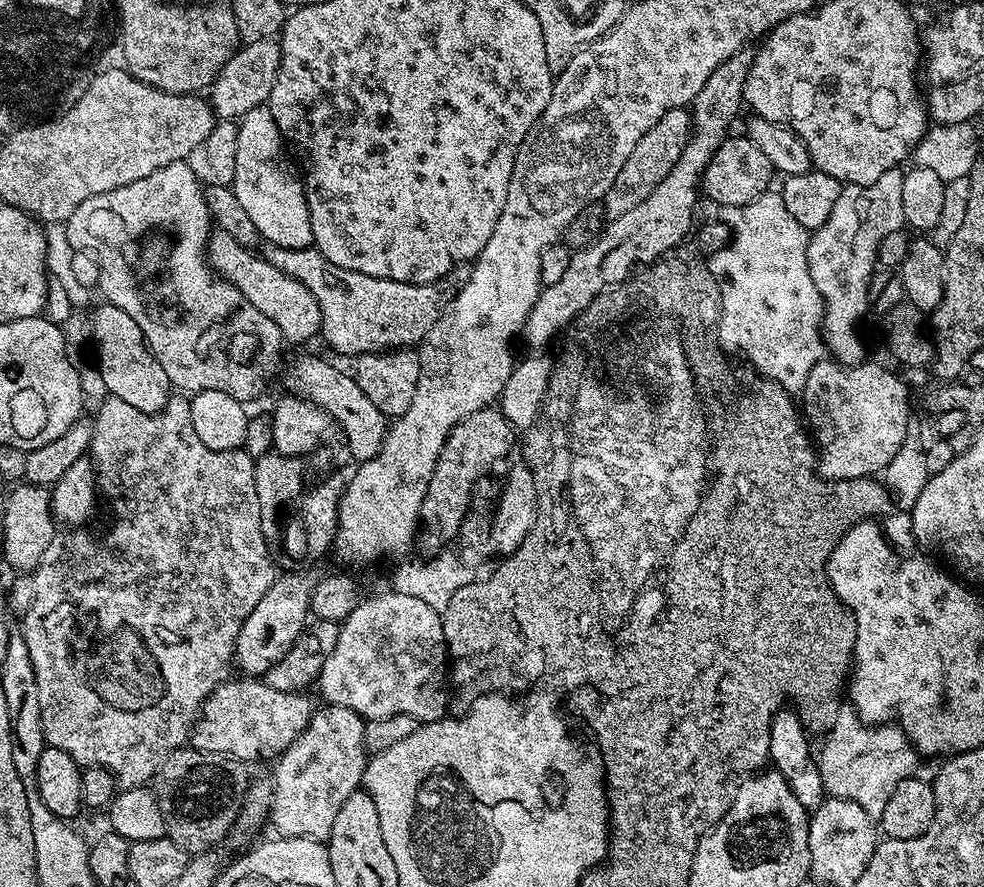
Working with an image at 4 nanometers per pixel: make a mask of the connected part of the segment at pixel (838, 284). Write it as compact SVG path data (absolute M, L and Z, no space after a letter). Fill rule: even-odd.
M891 168L886 170L886 174L882 174L882 178L878 178L878 182L870 182L870 186L858 186L850 184L841 187L838 194L838 202L834 202L834 210L830 210L830 218L826 218L826 222L822 222L820 228L815 229L808 237L808 269L810 270L810 278L814 280L814 286L818 288L818 294L824 300L824 322L822 325L822 335L827 348L833 357L842 365L857 365L865 359L864 344L860 341L860 332L856 327L860 324L860 319L864 316L864 311L869 311L868 288L872 285L872 277L877 271L876 255L878 254L878 246L882 242L882 238L886 238L886 234L891 232L899 232L905 227L904 215L902 214L902 182L904 181L904 172L900 168Z

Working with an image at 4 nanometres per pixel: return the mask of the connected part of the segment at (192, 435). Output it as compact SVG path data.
M184 394L169 395L166 406L160 412L143 412L137 410L135 406L130 406L127 402L122 402L122 398L114 398L106 395L104 399L99 401L96 416L92 420L92 447L90 449L90 459L92 466L96 470L96 486L101 497L104 496L112 503L112 525L104 532L104 537L95 536L89 529L84 526L76 526L71 530L57 531L55 538L50 542L50 546L46 546L46 554L42 554L42 562L38 562L35 570L34 582L34 602L30 606L30 610L22 618L22 631L26 638L26 646L30 649L30 662L34 662L34 678L38 678L38 702L42 702L42 730L47 747L57 748L66 754L70 754L70 758L74 758L74 762L84 768L104 768L107 772L111 772L116 777L116 783L121 789L139 788L147 785L149 781L155 777L156 771L162 766L162 762L166 762L166 758L171 752L185 747L189 743L190 737L194 731L194 725L199 717L200 710L204 706L205 700L211 696L214 689L225 680L229 679L231 669L234 664L234 653L236 650L236 639L238 638L238 630L242 630L242 622L246 622L246 618L250 618L250 610L254 610L254 606L258 606L258 602L262 602L262 598L270 590L270 586L276 581L278 569L272 565L273 549L266 546L266 538L262 538L262 514L258 510L258 490L254 490L254 474L256 473L256 462L253 453L244 452L243 447L234 450L210 450L210 446L206 446L206 442L202 442L202 438L198 438L198 433L194 431L194 421L190 418L191 399Z

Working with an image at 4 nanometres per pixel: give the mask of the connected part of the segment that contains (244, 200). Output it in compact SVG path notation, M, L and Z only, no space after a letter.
M259 104L254 106L254 110L246 110L237 128L238 152L231 189L246 210L250 222L258 226L261 241L288 250L313 247L314 230L304 182L286 147L284 136L278 130L278 122L274 122L274 114L270 114L267 104Z

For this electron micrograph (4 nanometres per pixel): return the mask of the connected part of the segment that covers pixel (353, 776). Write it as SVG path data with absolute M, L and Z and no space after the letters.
M324 704L317 707L300 737L281 752L272 781L272 814L270 828L277 837L310 838L327 841L334 830L334 818L342 802L362 784L366 767L364 750L364 717L346 706Z

